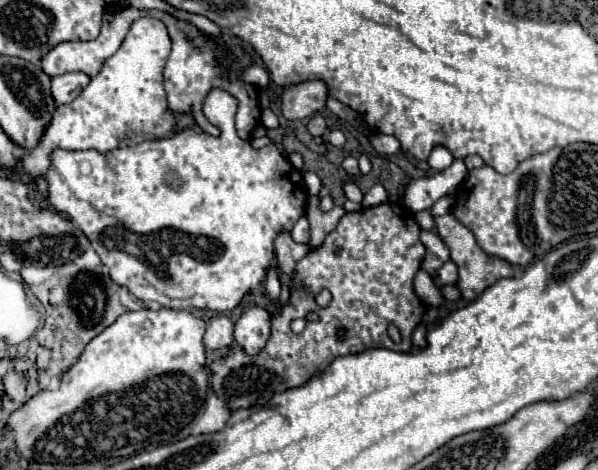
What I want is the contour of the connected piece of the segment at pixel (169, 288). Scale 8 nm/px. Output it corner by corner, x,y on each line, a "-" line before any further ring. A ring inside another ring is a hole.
191,128
181,130
173,134
171,138
141,142
137,146
127,146
127,148
115,148
111,152
95,152
95,148
67,152
67,150
55,148
55,152
51,152
51,168
47,168
47,172
43,174
43,180
47,180
49,204
57,212
67,214
85,232
93,250
99,254
101,262
109,268
109,274
117,284
127,286
143,302
157,302
165,308
175,308
175,310
189,306
189,308
205,308
205,310
215,310
215,312
233,310
241,302
245,292
255,288
267,274
267,268
275,258
273,240
277,232
291,230
293,224
299,220
299,216
305,212
307,188
303,186
303,202
301,202
301,178
303,176
299,174
299,170
293,168
291,162
281,156
275,144
267,144
259,150
253,150
251,144
241,140
235,130
221,132
219,138
213,138
205,132
191,130

